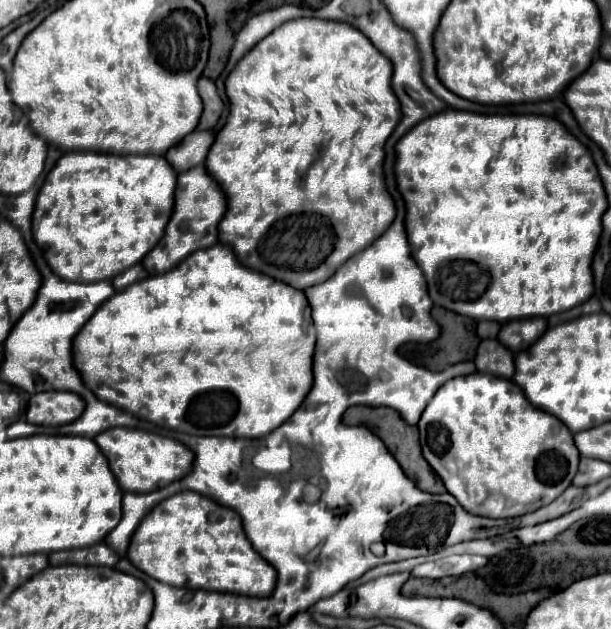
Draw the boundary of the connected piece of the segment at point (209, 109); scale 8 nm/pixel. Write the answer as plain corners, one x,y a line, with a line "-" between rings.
202,77
198,81
198,91
200,91
200,97
202,97
202,103
204,103
204,113
200,117
200,125
198,129
212,129
222,113
222,99
220,99
220,93
218,93
218,87
212,79
208,77

